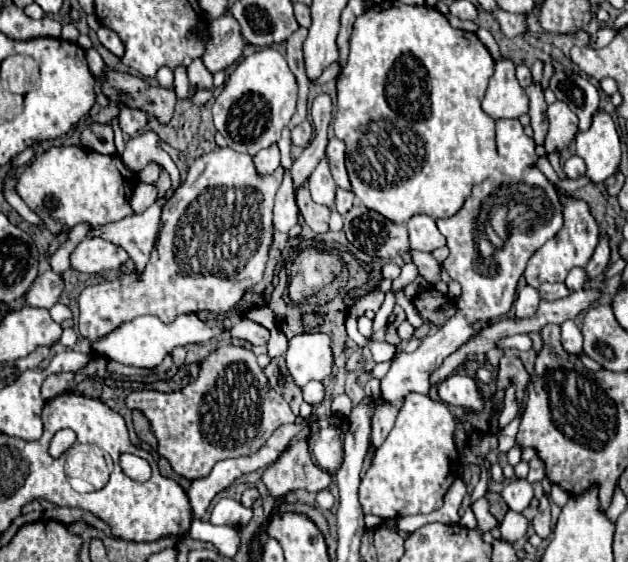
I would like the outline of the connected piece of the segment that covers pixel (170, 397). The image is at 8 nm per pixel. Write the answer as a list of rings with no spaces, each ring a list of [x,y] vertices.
[[[238,346],[214,350],[202,362],[200,376],[184,390],[170,394],[136,390],[126,396],[126,406],[146,416],[158,442],[158,454],[188,480],[208,476],[220,460],[256,454],[278,426],[296,420],[288,402],[266,382],[256,354]]]

